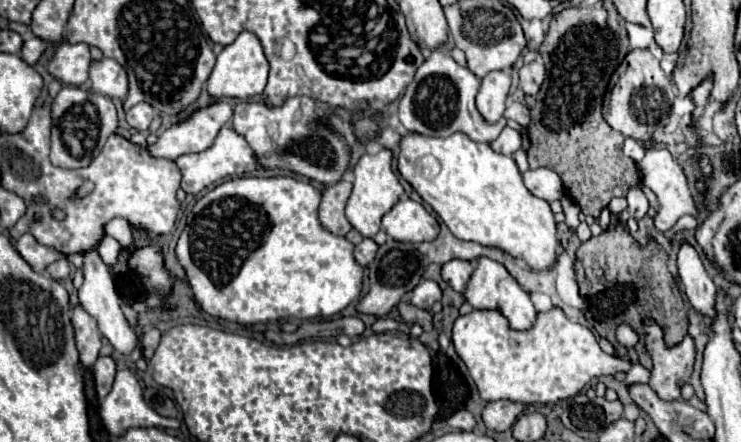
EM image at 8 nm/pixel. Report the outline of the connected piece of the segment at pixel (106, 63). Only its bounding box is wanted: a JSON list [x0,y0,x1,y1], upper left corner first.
[90,58,128,100]

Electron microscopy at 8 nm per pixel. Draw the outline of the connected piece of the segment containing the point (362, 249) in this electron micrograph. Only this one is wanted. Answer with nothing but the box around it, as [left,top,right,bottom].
[354,238,378,266]

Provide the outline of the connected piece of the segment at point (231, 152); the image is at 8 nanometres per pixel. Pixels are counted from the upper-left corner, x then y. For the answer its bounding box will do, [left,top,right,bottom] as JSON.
[176,126,258,194]

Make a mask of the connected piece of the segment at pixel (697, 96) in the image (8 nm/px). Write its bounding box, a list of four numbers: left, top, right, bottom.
[692,80,712,118]

